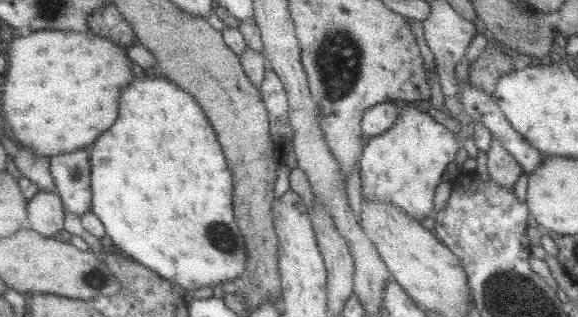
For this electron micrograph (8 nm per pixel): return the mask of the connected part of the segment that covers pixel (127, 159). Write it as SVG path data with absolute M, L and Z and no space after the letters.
M154 77L134 78L124 89L121 89L118 103L118 118L112 126L108 127L96 140L88 147L90 161L90 190L91 190L91 210L98 220L103 224L106 242L123 256L127 256L135 263L141 264L155 272L160 278L170 281L178 288L183 288L186 292L221 285L224 281L234 281L235 278L245 274L245 263L247 262L247 250L244 248L244 240L240 229L232 216L232 196L233 180L232 171L228 169L221 144L217 140L214 129L207 121L205 114L199 104L179 86L172 81Z

